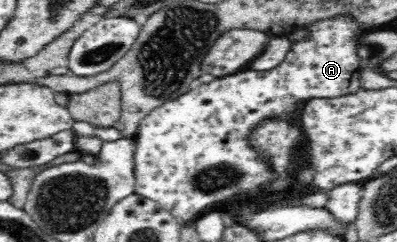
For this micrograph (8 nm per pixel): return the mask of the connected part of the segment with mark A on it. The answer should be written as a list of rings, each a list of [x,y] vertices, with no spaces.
[[[337,16],[333,19],[315,22],[307,28],[308,31],[310,31],[310,38],[308,40],[301,40],[301,43],[293,43],[291,51],[287,53],[285,61],[283,61],[279,67],[275,67],[275,69],[271,69],[271,71],[254,71],[247,69],[244,72],[237,72],[234,75],[217,78],[215,81],[211,81],[211,83],[202,84],[200,87],[197,87],[197,89],[190,89],[177,99],[163,103],[163,106],[155,107],[155,110],[152,110],[141,123],[139,123],[139,127],[134,136],[135,151],[133,151],[133,169],[134,179],[136,180],[135,193],[156,201],[163,209],[166,209],[171,215],[174,215],[181,226],[184,224],[193,224],[200,216],[208,214],[209,212],[215,212],[217,211],[215,209],[223,207],[223,205],[227,205],[227,203],[239,203],[248,198],[265,194],[262,192],[262,188],[266,183],[272,181],[271,170],[269,170],[269,164],[259,156],[259,152],[255,152],[255,150],[247,144],[249,131],[251,131],[257,123],[261,123],[268,118],[281,118],[283,120],[289,120],[290,122],[291,119],[297,116],[299,103],[306,103],[309,99],[333,99],[344,95],[355,94],[361,89],[360,58],[357,56],[356,51],[358,46],[361,45],[359,35],[362,35],[365,29],[361,29],[361,26],[359,26],[353,18],[347,18],[347,16]]]

